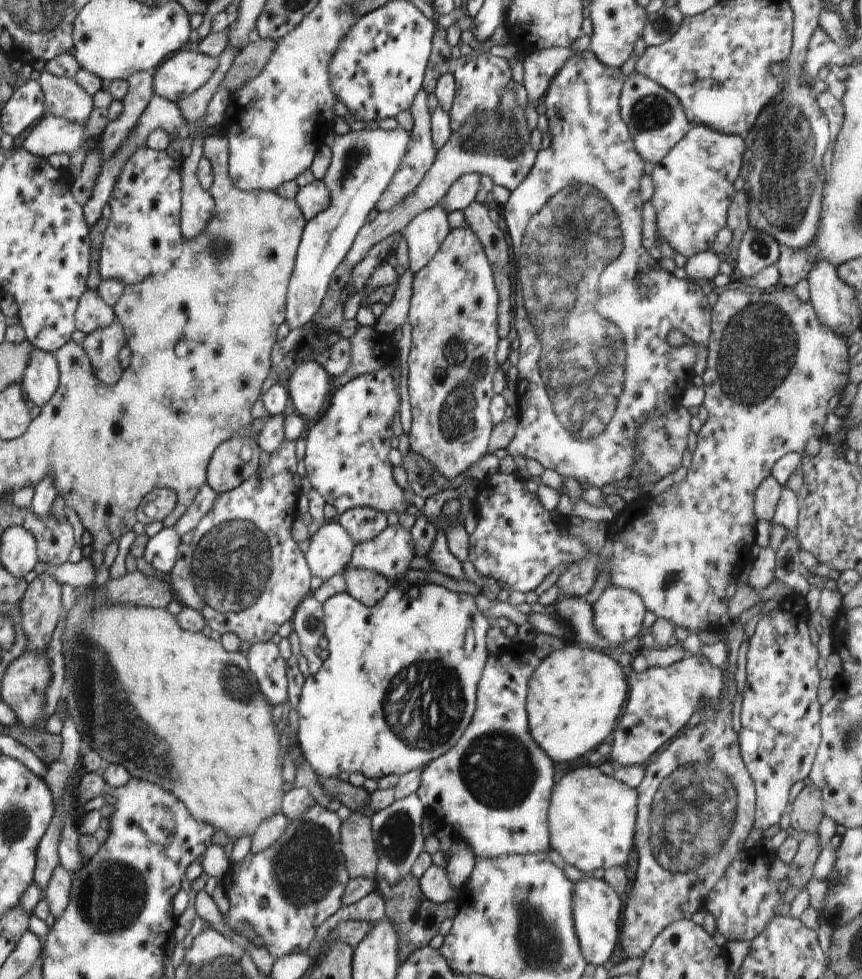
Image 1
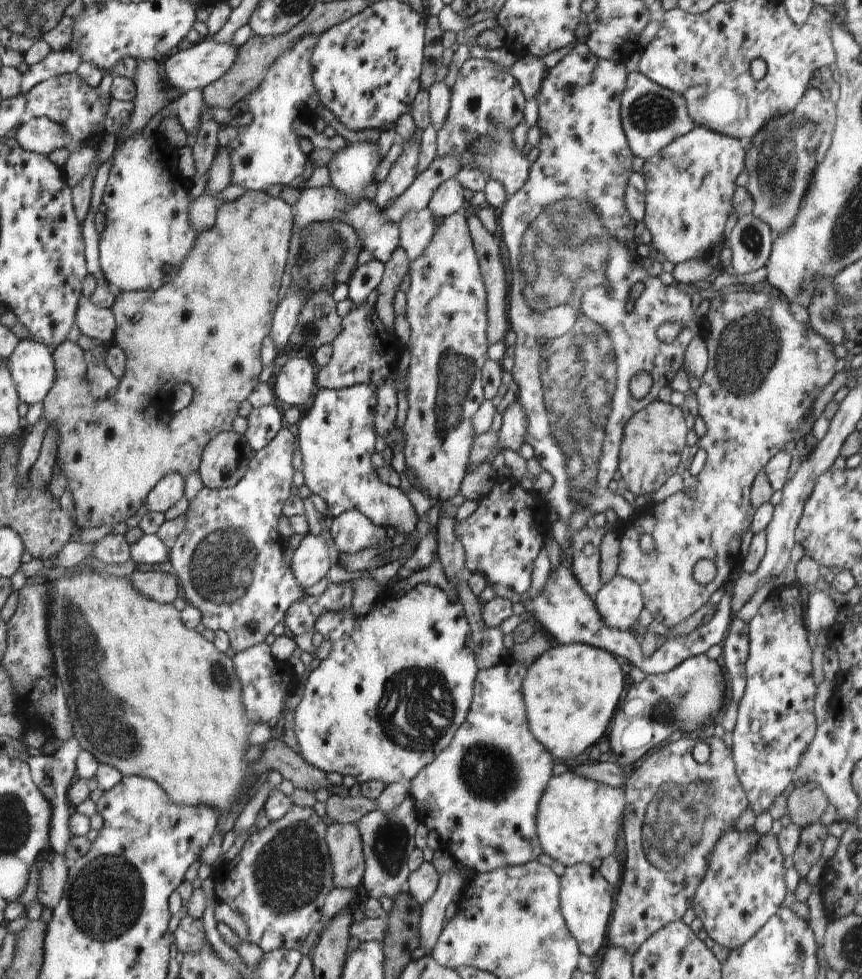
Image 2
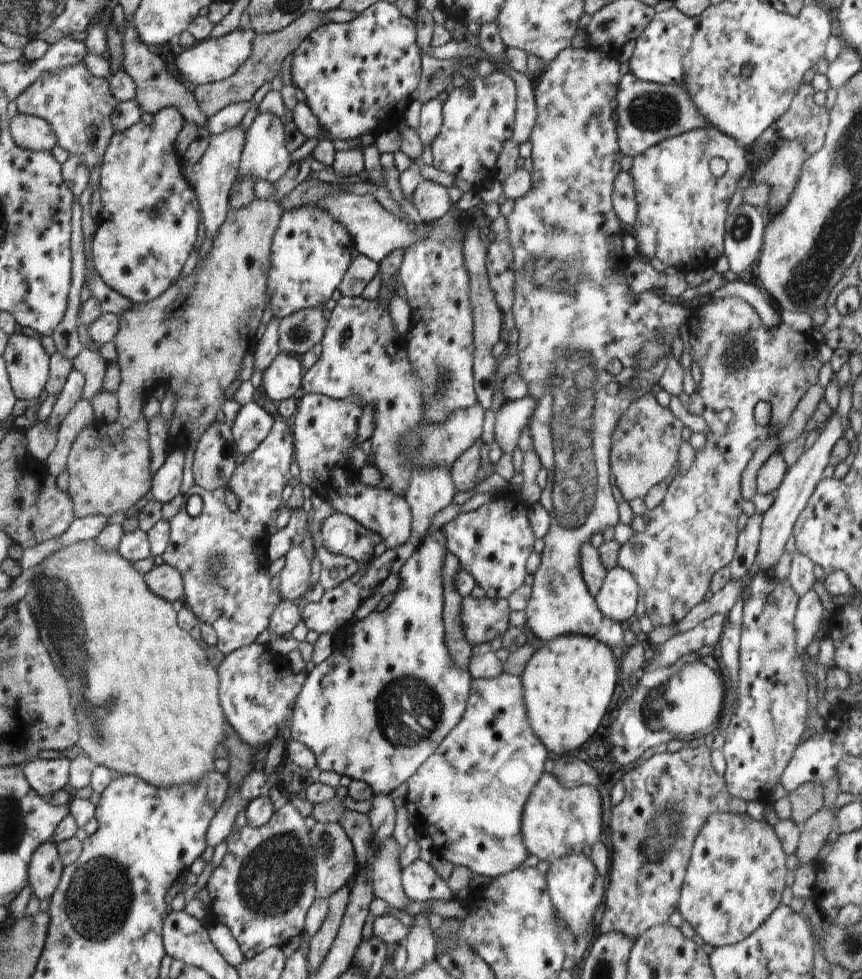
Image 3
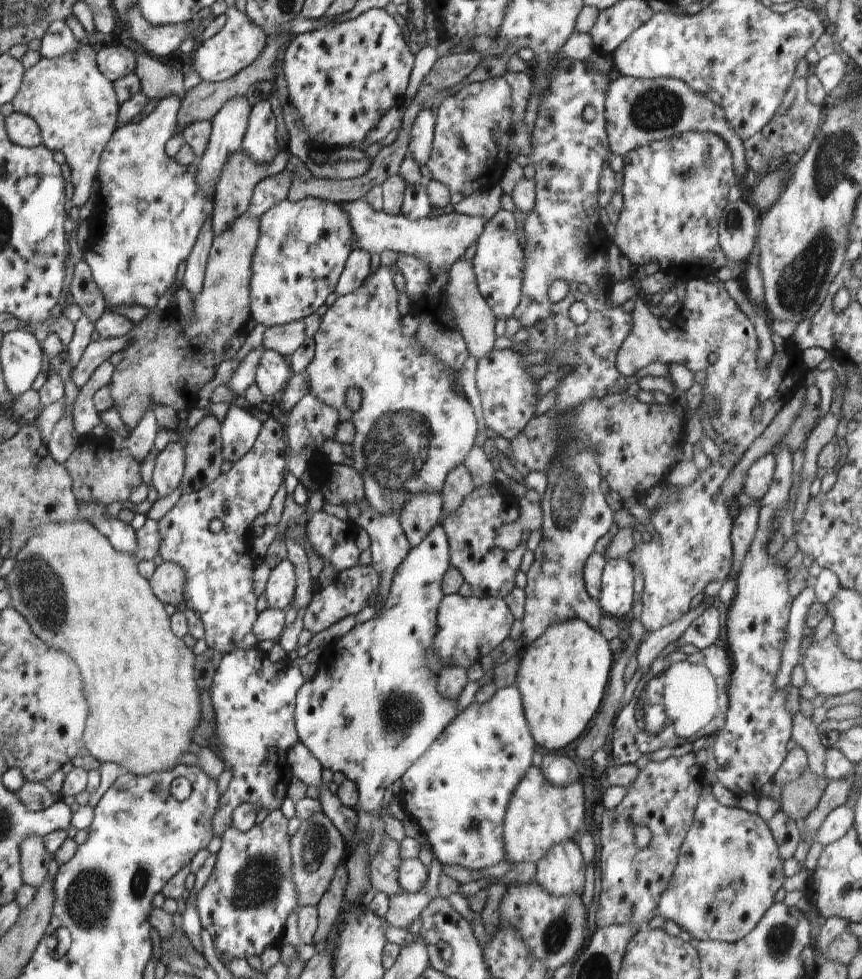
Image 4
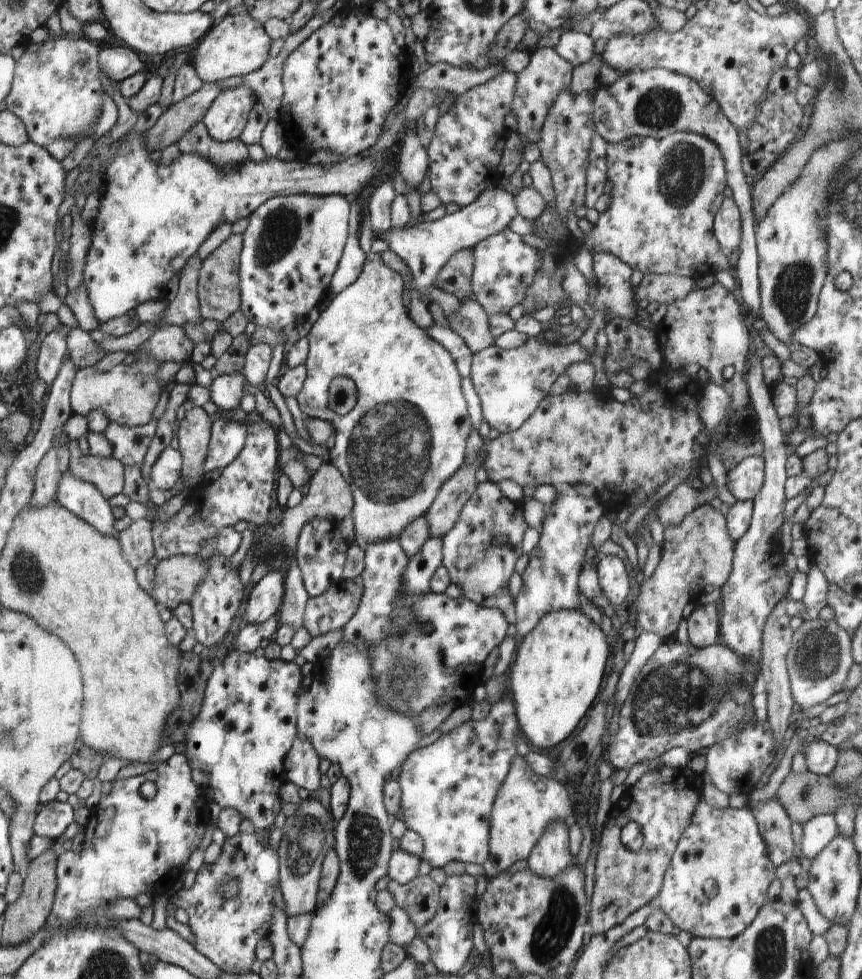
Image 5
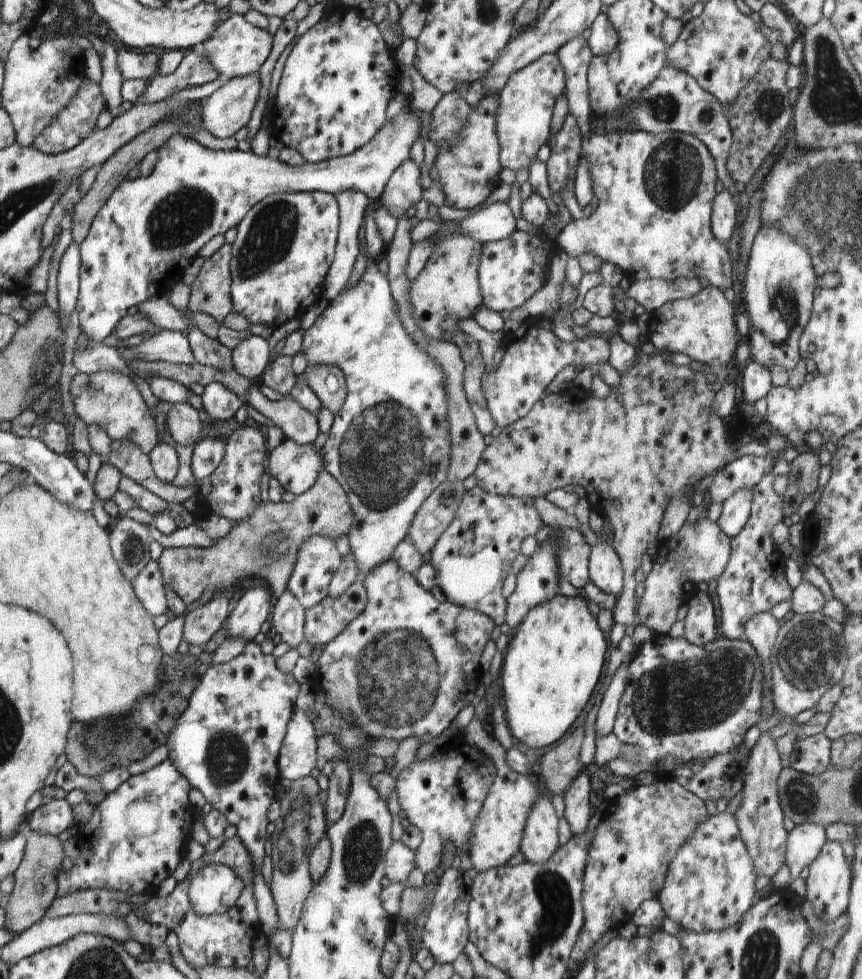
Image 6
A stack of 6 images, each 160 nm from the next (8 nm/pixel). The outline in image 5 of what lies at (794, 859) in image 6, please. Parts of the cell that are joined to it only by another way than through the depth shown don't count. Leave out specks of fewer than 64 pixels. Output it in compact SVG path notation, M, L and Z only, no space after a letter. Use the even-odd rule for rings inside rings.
M834 814L816 815L804 826L800 839L800 858L812 860L836 835Z

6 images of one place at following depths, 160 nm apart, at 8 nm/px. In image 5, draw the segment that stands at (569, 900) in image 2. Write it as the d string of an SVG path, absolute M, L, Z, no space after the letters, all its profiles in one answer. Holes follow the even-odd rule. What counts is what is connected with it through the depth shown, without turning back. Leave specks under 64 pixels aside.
M552 821L544 829L527 862L533 873L548 878L574 863L569 847L569 830L564 821Z

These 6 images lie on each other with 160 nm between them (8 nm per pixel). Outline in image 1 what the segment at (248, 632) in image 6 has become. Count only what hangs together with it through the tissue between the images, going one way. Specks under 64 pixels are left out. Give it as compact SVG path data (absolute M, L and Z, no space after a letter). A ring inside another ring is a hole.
M325 522L309 540L304 558L312 576L325 581L347 567L355 542L339 522Z

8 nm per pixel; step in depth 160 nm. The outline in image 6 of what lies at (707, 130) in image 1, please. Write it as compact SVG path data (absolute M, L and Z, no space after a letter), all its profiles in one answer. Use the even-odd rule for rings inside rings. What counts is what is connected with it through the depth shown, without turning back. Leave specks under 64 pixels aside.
M646 131L590 132L581 135L581 160L587 163L598 198L596 210L582 219L573 219L556 238L563 256L580 256L591 252L603 262L609 262L634 274L640 268L652 270L652 279L706 278L710 285L722 292L732 286L734 266L724 243L714 238L711 231L712 203L718 180L714 159L703 142L686 133L658 133Z

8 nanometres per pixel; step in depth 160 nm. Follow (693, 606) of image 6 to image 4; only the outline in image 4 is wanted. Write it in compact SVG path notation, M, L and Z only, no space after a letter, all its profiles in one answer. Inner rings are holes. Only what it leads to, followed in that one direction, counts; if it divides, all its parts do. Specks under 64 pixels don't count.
M715 606L705 608L700 617L696 618L686 632L674 644L675 648L691 644L695 650L704 650L717 643L720 636L720 612Z

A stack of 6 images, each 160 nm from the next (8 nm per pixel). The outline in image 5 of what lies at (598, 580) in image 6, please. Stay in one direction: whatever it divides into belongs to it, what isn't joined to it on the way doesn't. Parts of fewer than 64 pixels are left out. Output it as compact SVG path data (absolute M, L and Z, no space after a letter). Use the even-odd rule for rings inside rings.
M602 555L596 564L599 583L611 606L622 611L630 590L630 576L622 559L617 555Z

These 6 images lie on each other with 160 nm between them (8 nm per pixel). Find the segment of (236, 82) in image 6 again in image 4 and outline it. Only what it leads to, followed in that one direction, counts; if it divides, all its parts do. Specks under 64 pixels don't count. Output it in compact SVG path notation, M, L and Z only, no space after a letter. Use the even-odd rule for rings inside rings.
M234 96L230 98L220 110L218 114L211 120L212 130L208 145L202 157L196 161L196 184L202 188L204 196L214 196L216 192L216 184L222 176L222 168L226 164L226 160L233 153L240 151L242 142L247 130L249 115L251 112L250 104L245 96Z

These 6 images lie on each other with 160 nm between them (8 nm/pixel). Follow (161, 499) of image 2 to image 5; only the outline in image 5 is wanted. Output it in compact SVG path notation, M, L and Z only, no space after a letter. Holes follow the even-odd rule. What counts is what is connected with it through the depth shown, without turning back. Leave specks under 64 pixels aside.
M166 447L160 454L152 467L151 487L170 490L176 482L181 480L181 466L183 465L181 452L171 447Z

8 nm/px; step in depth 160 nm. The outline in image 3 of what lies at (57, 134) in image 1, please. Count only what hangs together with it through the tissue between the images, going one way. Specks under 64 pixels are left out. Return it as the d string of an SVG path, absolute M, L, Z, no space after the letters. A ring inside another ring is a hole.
M18 113L10 121L13 141L23 149L51 151L57 146L57 135L52 127L40 117Z

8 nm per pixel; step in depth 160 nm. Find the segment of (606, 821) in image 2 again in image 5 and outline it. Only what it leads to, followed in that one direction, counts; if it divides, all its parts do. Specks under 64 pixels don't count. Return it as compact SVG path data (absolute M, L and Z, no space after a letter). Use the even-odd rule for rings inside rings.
M516 755L489 814L489 855L483 862L486 876L504 873L518 860L526 860L544 829L552 821L565 821L574 812L568 791L559 781L536 774L523 756Z

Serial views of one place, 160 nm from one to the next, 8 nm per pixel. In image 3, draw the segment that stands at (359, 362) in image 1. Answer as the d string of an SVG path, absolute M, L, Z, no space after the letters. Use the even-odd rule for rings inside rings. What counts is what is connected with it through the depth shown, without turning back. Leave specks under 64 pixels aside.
M391 294L368 300L363 297L342 296L331 311L320 344L321 354L314 366L303 371L301 387L305 393L318 393L333 399L358 396L366 404L376 406L374 430L370 435L373 464L381 474L381 484L393 495L404 497L413 472L420 469L450 469L454 461L481 438L485 410L476 403L465 409L453 410L440 422L425 421L422 400L422 381L407 357L407 342L394 328L389 315Z

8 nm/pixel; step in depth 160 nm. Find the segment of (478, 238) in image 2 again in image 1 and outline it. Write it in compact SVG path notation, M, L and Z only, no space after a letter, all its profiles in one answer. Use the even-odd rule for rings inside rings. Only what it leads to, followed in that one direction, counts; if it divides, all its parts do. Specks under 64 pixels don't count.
M474 201L463 212L468 226L474 231L474 234L476 234L482 243L486 258L493 270L495 285L499 296L497 316L498 334L501 338L505 338L508 336L508 332L510 332L510 322L512 322L512 284L510 283L510 279L512 279L512 274L515 270L512 270L514 268L508 259L508 256L510 256L510 252L508 252L508 236L502 224L496 224L490 219L488 215L489 208L490 206L488 205Z

